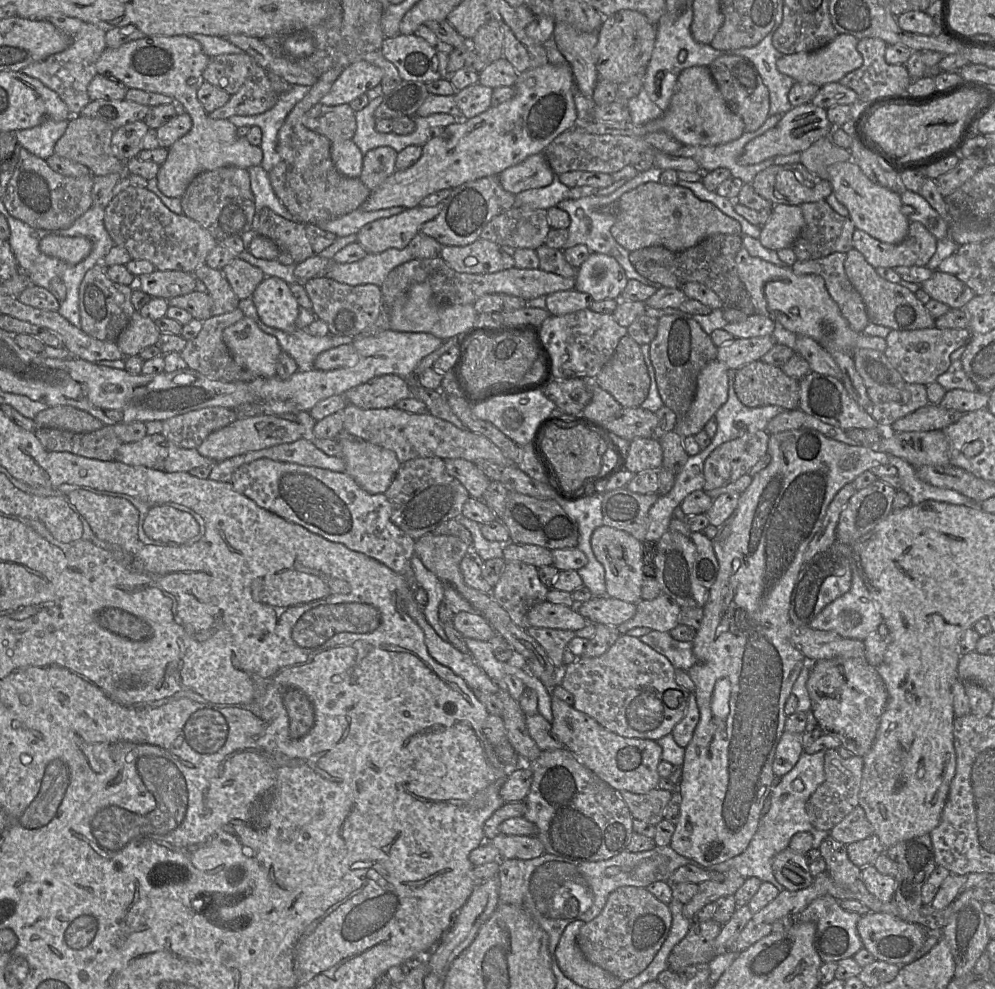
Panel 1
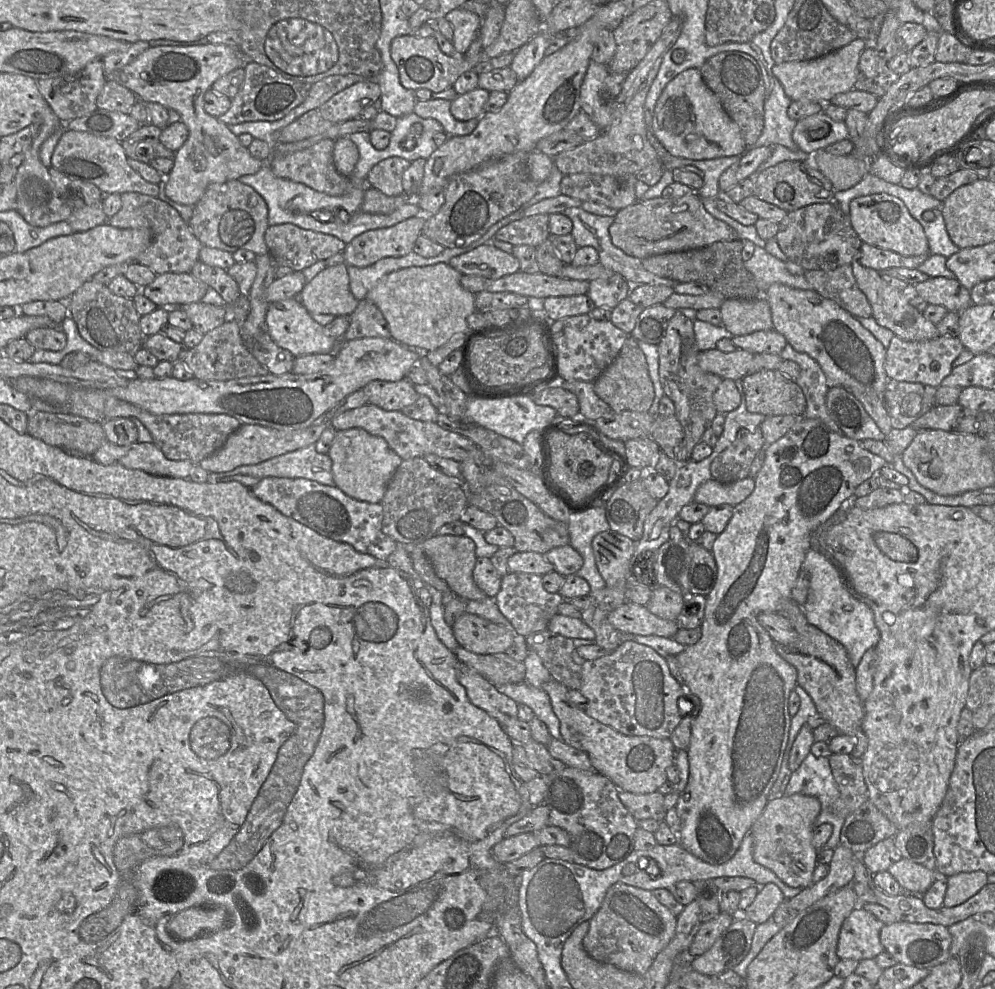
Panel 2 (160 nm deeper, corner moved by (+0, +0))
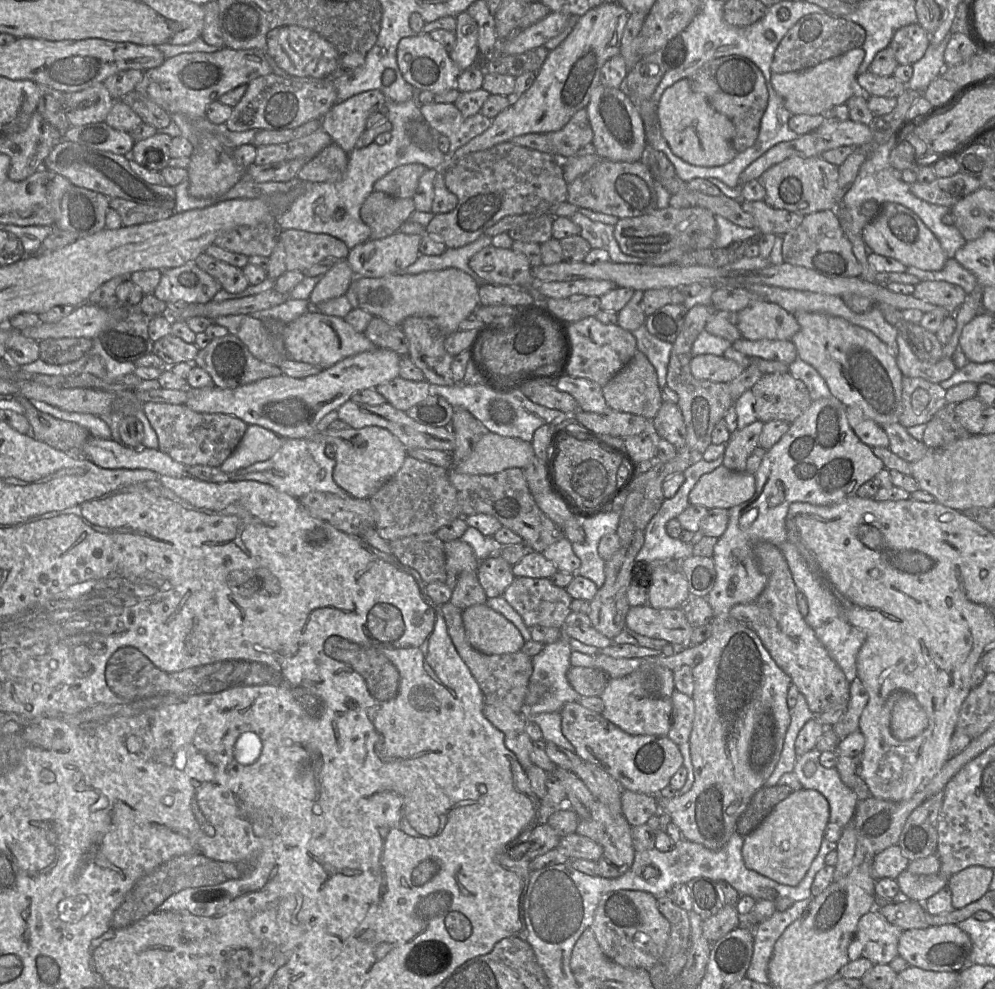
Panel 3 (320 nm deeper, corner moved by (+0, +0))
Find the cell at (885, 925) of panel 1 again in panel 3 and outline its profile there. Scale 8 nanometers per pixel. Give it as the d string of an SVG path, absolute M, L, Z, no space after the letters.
M934 925L923 929L904 930L899 938L898 953L911 966L931 971L961 972L971 965L972 942L957 925Z

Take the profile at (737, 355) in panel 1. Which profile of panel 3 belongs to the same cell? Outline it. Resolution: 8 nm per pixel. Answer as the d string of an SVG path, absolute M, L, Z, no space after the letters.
M711 354L693 357L689 364L694 378L716 383L731 383L745 369L733 360Z

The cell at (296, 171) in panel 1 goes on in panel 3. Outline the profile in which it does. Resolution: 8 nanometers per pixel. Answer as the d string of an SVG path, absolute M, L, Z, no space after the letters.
M332 143L305 163L297 173L301 182L336 183L347 171L349 154L338 144Z

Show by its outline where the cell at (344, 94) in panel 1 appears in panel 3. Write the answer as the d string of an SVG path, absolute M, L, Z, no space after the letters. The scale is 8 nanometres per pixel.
M369 90L335 104L321 119L321 128L344 151L351 153L362 133L366 121L374 111L382 111L386 97L379 90Z

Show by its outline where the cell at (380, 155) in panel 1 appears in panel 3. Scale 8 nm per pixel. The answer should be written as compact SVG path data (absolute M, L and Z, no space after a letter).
M420 163L396 167L375 182L374 191L381 191L397 198L413 198L419 179L427 169Z

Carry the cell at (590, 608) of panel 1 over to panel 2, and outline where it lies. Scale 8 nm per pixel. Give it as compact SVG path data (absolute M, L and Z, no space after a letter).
M629 601L611 612L608 622L622 634L673 638L679 630L675 621L659 618L646 606Z

